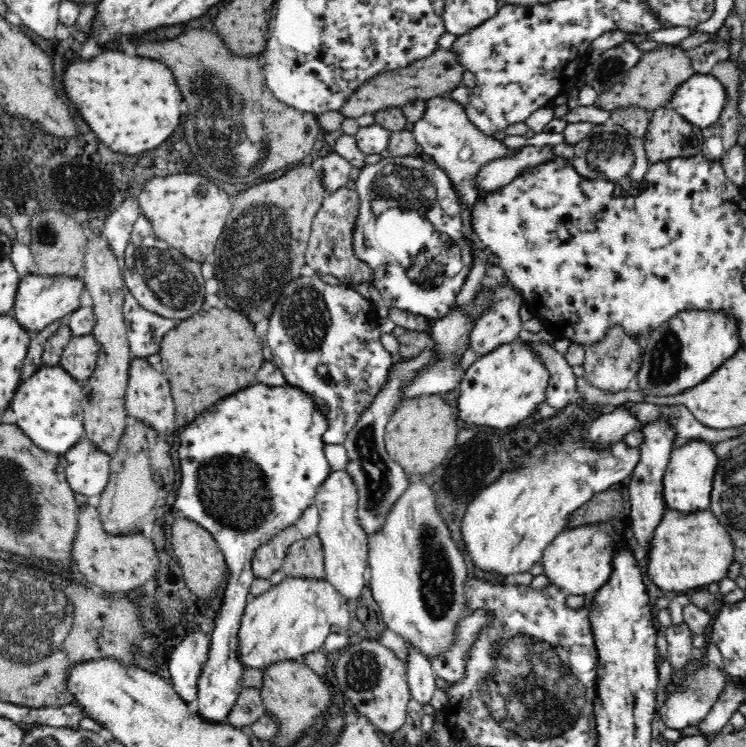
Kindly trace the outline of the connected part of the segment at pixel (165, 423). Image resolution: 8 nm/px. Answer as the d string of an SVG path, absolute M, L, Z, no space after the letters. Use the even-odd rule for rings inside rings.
M131 356L128 372L125 409L129 418L140 419L152 426L162 437L166 438L174 430L174 402L170 396L170 386L164 374L153 368L146 357Z

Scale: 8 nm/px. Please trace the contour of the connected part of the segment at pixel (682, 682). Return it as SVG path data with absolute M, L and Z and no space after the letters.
M705 657L690 660L683 673L672 674L668 694L662 706L656 710L656 715L670 729L682 730L696 726L724 694L728 682L726 675L726 672Z

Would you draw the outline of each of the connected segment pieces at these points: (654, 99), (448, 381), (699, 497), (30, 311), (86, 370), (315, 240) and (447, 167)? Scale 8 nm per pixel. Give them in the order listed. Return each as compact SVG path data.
M660 43L654 49L644 51L640 60L622 75L620 82L612 85L607 92L599 94L596 104L610 112L632 105L640 106L651 112L654 109L668 106L676 88L693 74L696 74L696 69L687 50L682 49L680 44Z
M474 257L474 266L472 266L472 270L470 270L470 274L468 274L468 278L466 278L466 284L462 286L457 304L455 305L455 310L450 313L445 320L433 322L428 332L435 343L434 347L438 349L439 358L430 367L427 367L416 381L410 384L410 388L404 390L402 399L404 397L413 397L416 395L444 395L448 391L459 386L458 382L462 380L463 376L460 369L462 354L467 349L468 340L470 340L470 332L474 330L475 325L472 323L472 318L464 315L464 308L470 304L470 299L474 298L474 294L476 294L479 286L482 285L481 282L484 280L485 274L486 267Z
M688 439L685 445L672 450L663 478L663 495L668 508L680 510L680 512L706 510L711 502L711 490L718 458L714 444L699 439Z
M23 275L16 290L12 314L29 333L40 332L54 322L64 321L81 308L84 288L85 282L78 275Z
M93 335L74 337L64 348L59 366L83 383L94 373L98 356L99 345Z
M342 187L326 193L311 224L310 236L303 256L308 266L334 276L340 284L357 290L360 284L372 283L372 267L360 260L352 246L352 234L360 210L360 197L354 189Z
M445 95L428 100L424 116L413 124L413 133L423 151L434 158L438 162L437 166L449 174L452 186L455 185L461 193L458 198L463 199L470 208L471 204L480 197L480 193L473 186L473 180L482 163L497 156L509 155L513 151L503 141L500 142L482 133L469 119L463 105Z

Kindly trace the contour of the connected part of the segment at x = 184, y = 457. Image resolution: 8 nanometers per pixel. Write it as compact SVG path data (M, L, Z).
M262 384L240 390L216 406L208 406L202 414L192 420L180 434L178 458L182 484L178 488L172 510L184 514L187 519L203 526L216 539L225 556L228 581L216 613L214 628L210 632L210 642L205 663L197 680L198 713L206 721L225 722L243 688L242 661L240 661L240 639L238 634L242 624L242 614L246 608L246 596L255 579L251 562L258 546L269 541L279 530L294 524L308 505L313 504L316 489L332 472L324 456L322 434L328 430L328 422L315 408L315 402L293 386L268 388Z

